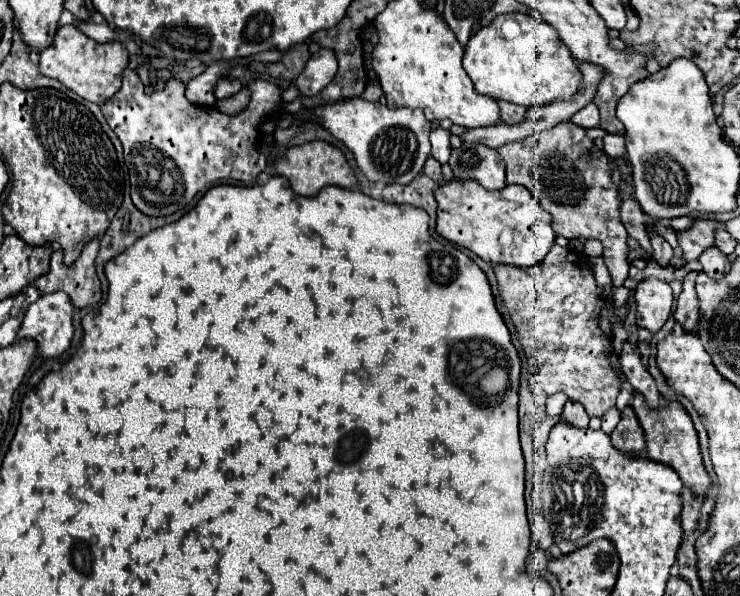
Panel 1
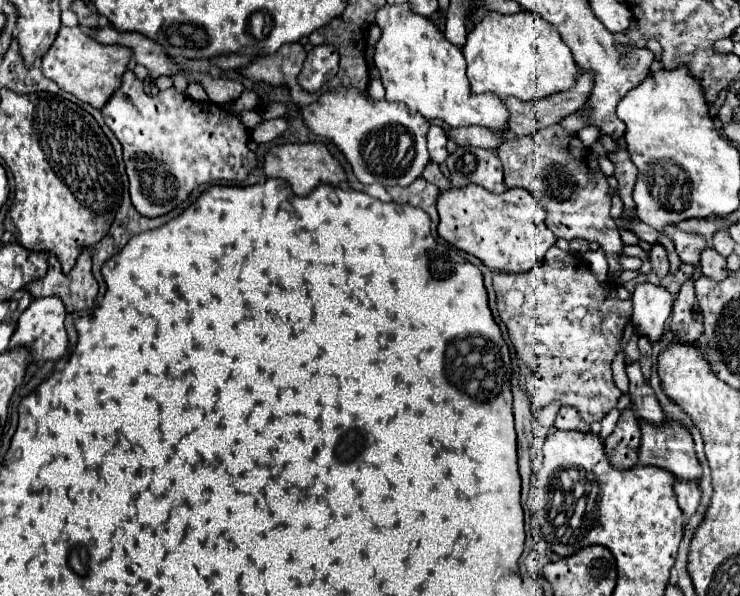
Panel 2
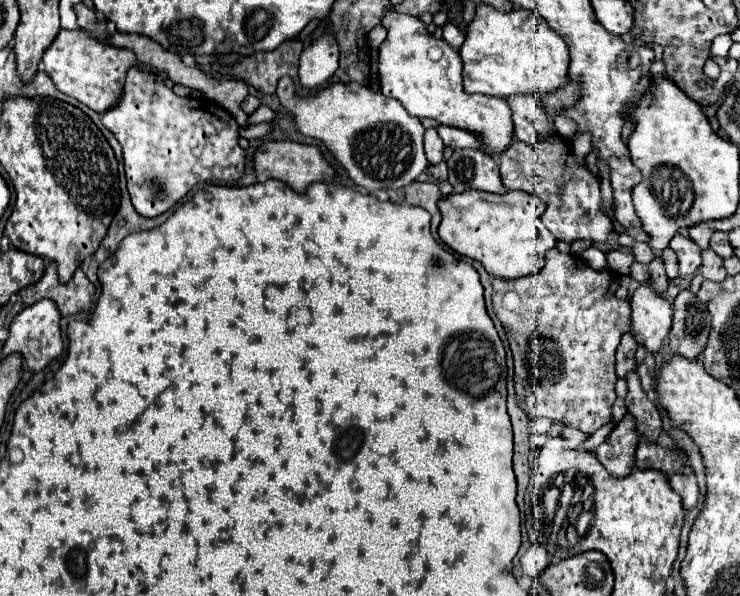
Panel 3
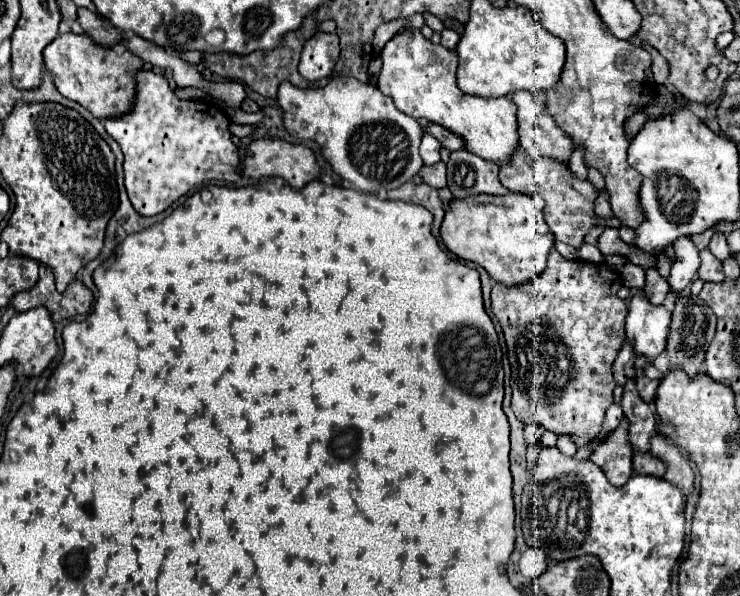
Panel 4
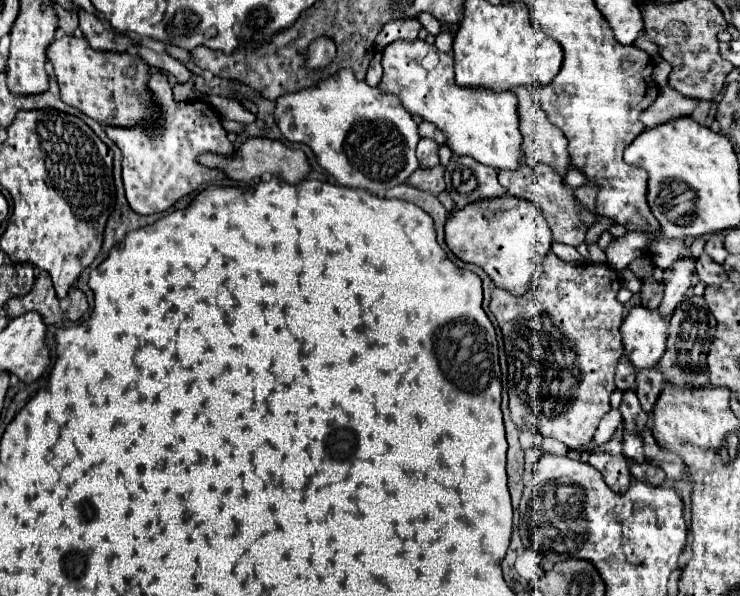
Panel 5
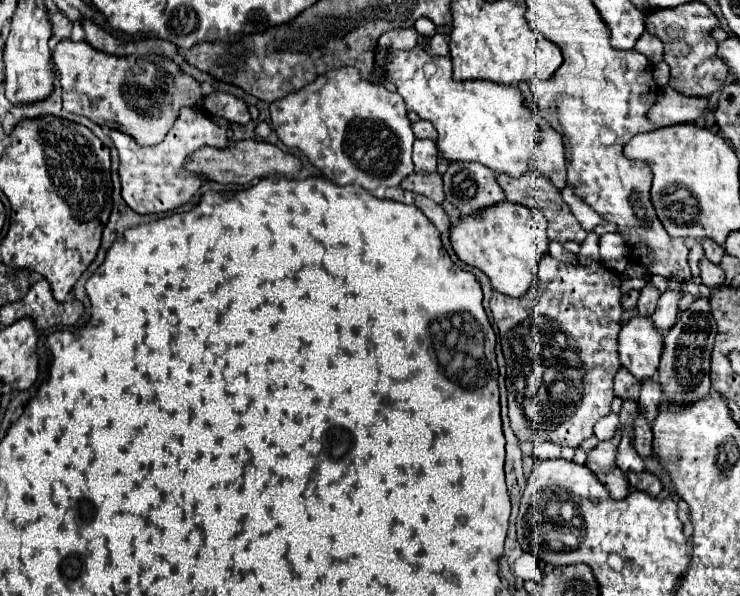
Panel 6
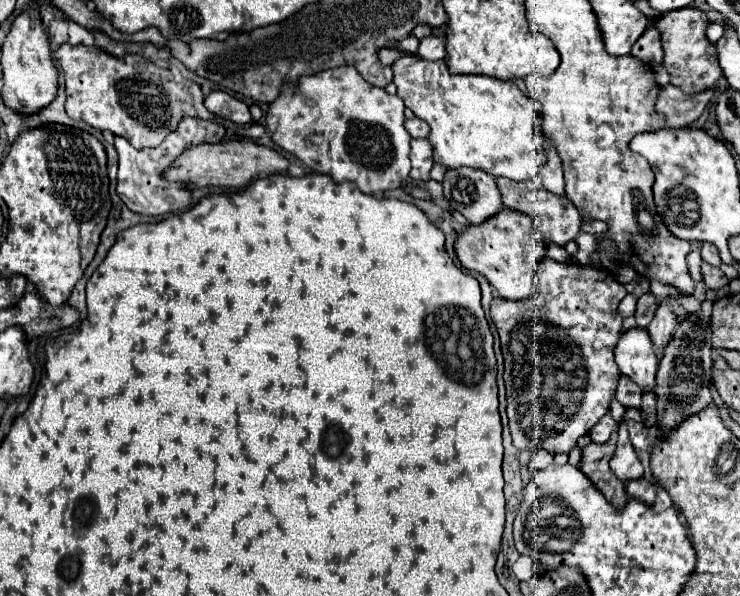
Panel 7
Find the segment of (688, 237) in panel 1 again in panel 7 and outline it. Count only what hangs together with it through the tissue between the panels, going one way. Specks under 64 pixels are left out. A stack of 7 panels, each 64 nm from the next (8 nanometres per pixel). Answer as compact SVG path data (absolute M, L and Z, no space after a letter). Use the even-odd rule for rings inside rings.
M660 300L658 310L654 314L654 320L648 326L648 332L652 334L652 340L656 344L658 358L662 356L664 344L670 340L670 336L672 336L674 330L676 330L676 314L674 314L674 310L672 310L672 306L670 306L668 300Z

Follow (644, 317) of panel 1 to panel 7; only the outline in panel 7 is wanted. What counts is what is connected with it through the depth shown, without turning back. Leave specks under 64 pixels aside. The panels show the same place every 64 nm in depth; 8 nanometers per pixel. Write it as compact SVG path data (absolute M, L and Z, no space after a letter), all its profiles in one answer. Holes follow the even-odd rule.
M630 328L616 344L616 364L622 374L632 378L642 390L654 388L658 356L646 328Z

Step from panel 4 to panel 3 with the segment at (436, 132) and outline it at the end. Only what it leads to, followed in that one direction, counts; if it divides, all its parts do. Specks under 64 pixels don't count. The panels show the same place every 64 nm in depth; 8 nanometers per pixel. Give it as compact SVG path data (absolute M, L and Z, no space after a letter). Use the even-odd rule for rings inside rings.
M438 126L436 130L438 130L438 134L446 146L452 146L452 148L484 148L480 136L474 132L452 128L452 126Z

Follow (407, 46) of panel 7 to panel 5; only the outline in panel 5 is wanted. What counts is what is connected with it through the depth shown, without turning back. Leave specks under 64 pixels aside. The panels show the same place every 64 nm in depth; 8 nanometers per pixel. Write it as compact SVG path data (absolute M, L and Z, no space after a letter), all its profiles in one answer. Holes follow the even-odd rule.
M406 18L406 20L388 22L380 30L380 34L376 36L374 48L375 50L382 50L394 40L414 40L418 36L420 28L422 28L422 24L418 22L418 18Z

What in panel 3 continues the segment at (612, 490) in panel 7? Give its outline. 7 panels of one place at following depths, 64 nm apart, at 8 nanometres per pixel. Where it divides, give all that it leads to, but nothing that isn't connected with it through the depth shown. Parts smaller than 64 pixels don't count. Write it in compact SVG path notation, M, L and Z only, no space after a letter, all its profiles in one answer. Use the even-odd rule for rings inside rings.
M626 414L610 432L610 436L594 452L606 470L614 476L628 476L634 470L634 456L638 446L638 430L632 414Z

